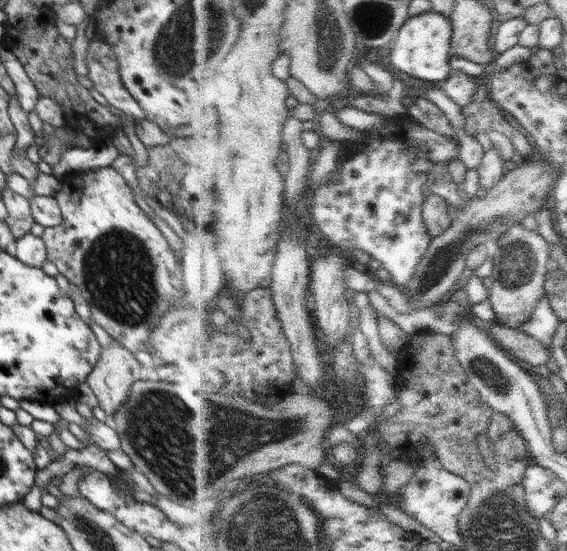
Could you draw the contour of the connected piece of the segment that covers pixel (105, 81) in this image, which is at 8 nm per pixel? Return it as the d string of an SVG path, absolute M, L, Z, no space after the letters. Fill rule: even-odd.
M101 39L91 41L86 51L86 66L93 88L107 99L109 106L120 109L136 122L146 117L137 100L125 89L109 44Z

